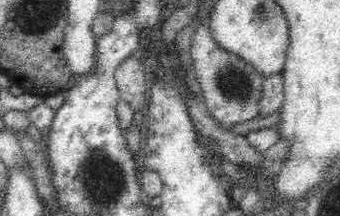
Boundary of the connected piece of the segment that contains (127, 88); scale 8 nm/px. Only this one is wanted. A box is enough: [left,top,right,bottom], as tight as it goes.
[114,56,147,111]

